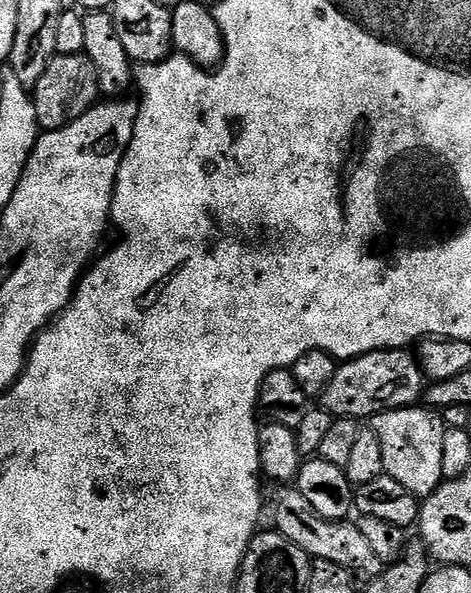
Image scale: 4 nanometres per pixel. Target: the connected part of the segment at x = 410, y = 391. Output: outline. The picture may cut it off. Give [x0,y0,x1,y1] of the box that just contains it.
[319,348,427,420]

